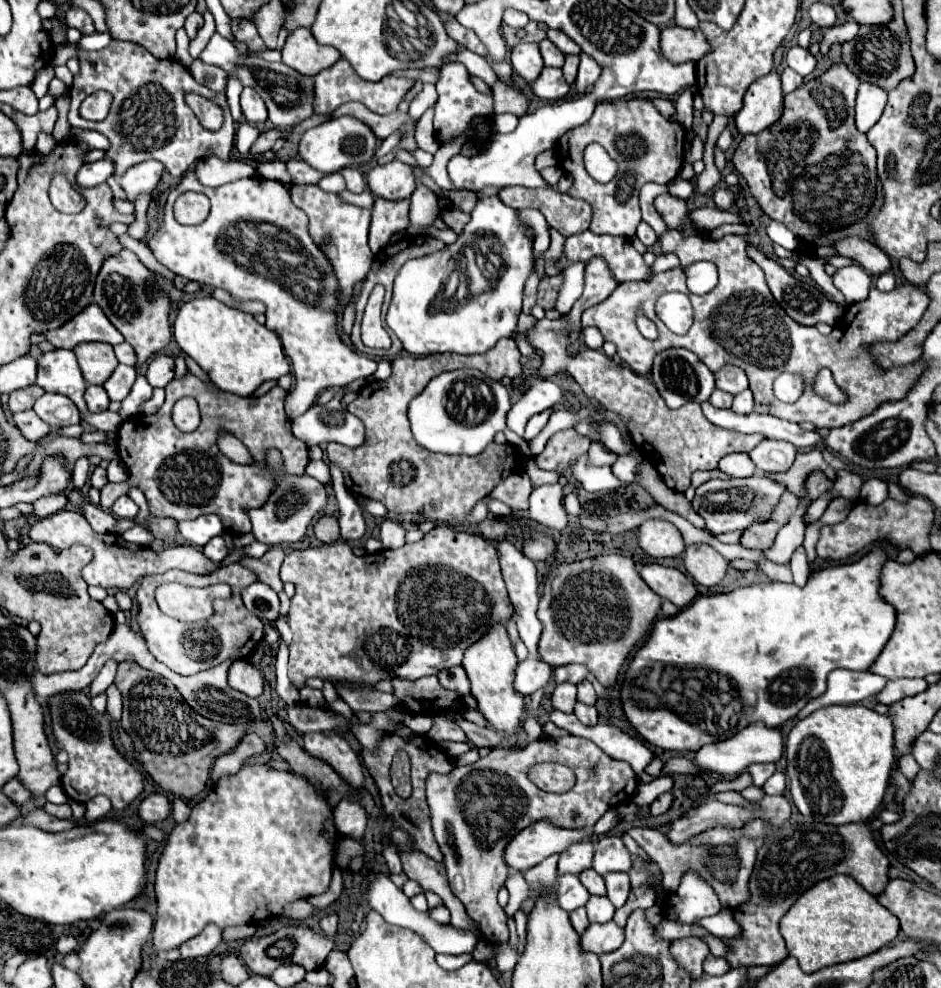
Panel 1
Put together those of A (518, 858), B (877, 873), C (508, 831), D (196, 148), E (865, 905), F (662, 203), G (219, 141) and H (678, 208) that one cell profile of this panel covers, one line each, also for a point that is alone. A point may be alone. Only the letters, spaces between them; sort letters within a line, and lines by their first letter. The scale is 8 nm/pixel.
A
B
C
D G
E
F H

